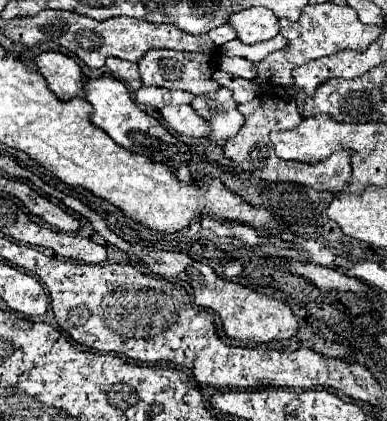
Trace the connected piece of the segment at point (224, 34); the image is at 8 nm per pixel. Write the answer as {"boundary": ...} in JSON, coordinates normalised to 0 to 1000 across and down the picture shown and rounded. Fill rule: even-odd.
{"boundary":[[[576,57],[576,62],[566,62],[566,67],[550,67],[535,86],[540,86],[561,109],[576,109],[581,100],[612,90],[612,86],[607,86],[607,71],[602,71],[597,57]]]}

